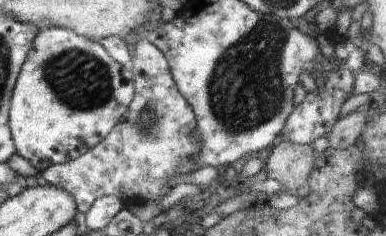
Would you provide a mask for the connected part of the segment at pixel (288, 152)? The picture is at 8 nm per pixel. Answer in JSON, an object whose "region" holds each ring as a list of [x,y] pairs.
{"region":[[[282,141],[274,146],[265,168],[268,179],[276,180],[285,191],[296,191],[310,182],[315,155],[310,145]]]}

